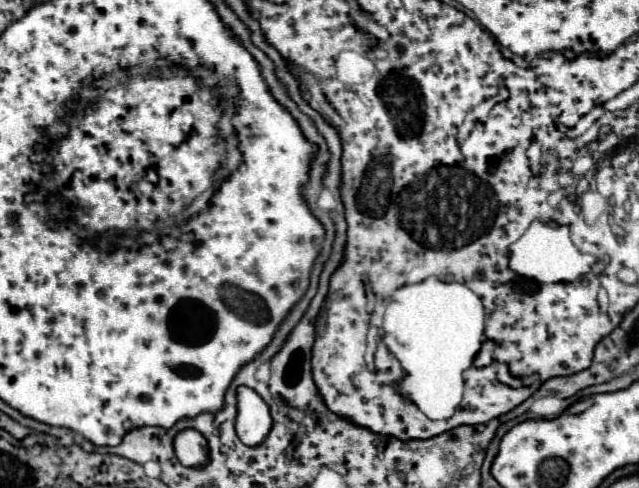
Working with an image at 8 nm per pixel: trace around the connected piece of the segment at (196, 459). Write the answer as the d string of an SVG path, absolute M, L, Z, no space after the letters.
M182 430L176 440L174 440L176 456L184 466L190 468L202 468L208 460L208 448L206 448L206 438L198 430Z

